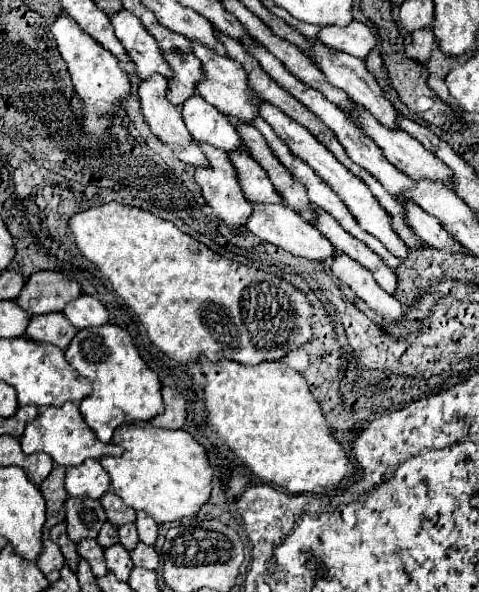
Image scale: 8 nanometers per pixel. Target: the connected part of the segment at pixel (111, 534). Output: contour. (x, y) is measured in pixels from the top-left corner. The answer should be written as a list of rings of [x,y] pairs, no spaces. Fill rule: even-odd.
[[[106,523],[102,529],[100,529],[100,535],[98,535],[98,539],[96,539],[104,549],[106,547],[112,547],[112,545],[116,545],[118,543],[118,529],[114,527],[114,525],[110,525],[110,523]]]

